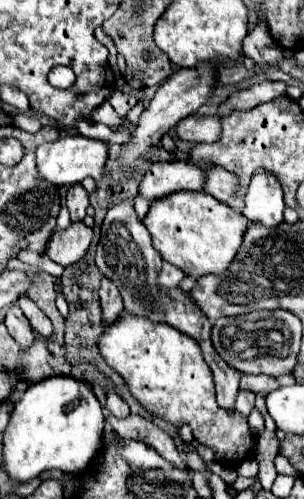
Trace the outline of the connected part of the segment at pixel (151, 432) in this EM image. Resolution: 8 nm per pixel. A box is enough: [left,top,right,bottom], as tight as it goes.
[105,415,189,471]

